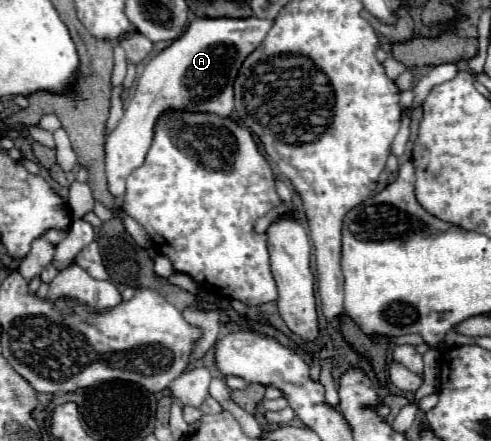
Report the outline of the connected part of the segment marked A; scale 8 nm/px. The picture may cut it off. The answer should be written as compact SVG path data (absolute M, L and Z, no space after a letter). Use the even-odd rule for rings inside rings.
M193 19L187 31L167 49L155 55L137 81L135 93L125 105L119 125L107 135L105 171L109 191L121 199L125 181L133 169L141 167L153 141L157 119L165 111L201 111L229 117L233 111L233 83L241 63L261 45L273 21L269 19Z

